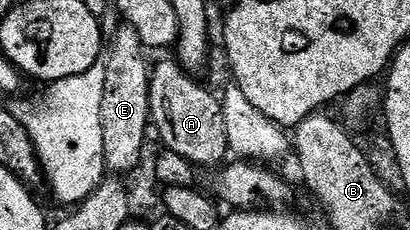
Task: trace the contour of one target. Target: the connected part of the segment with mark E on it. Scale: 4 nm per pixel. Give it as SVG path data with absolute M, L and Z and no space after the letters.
M122 25L113 32L108 46L104 51L104 97L100 97L100 125L104 129L104 161L107 172L122 177L130 173L140 161L141 147L146 144L152 124L150 121L150 73L151 64L146 64L147 52L142 45L142 39L130 28Z

